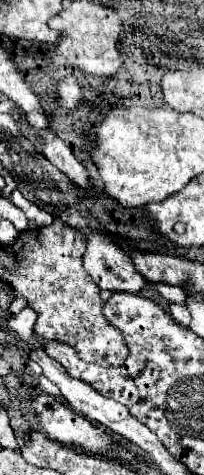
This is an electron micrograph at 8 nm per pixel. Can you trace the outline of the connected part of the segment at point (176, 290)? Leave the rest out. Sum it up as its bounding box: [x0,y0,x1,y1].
[156,284,186,304]

